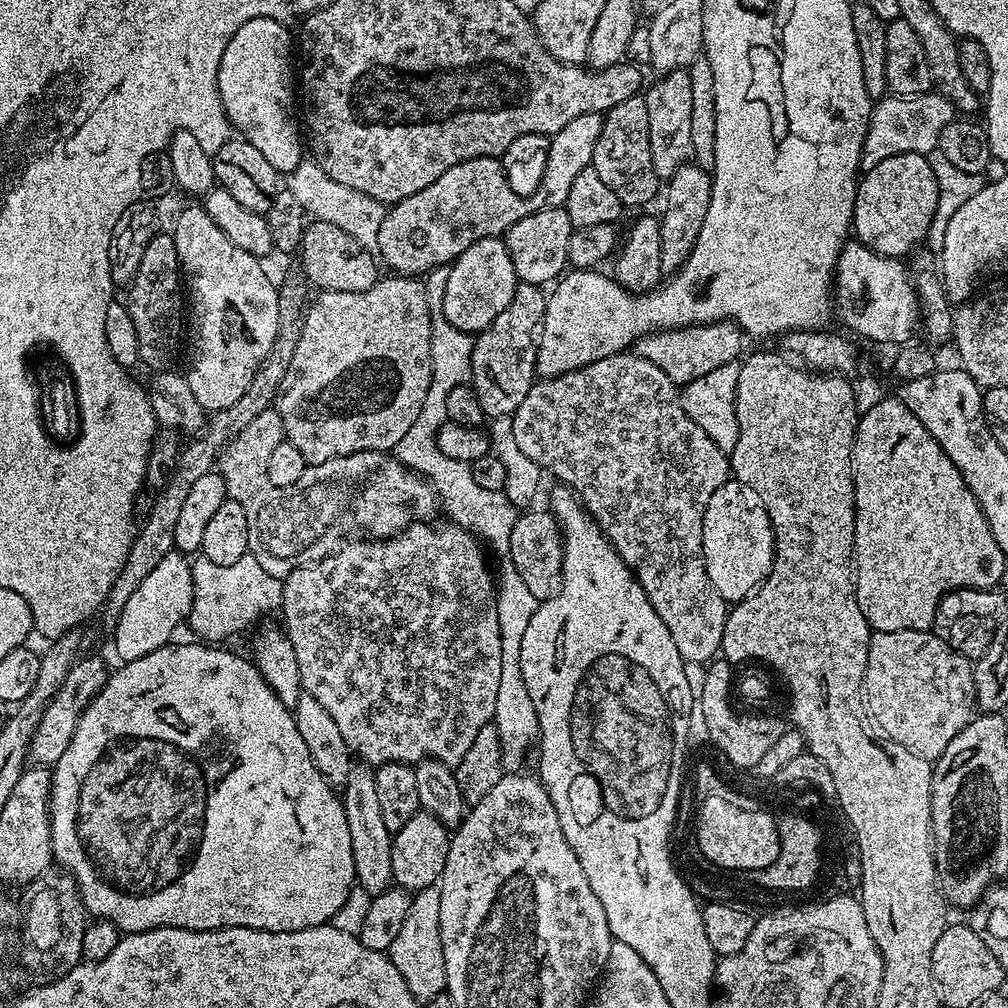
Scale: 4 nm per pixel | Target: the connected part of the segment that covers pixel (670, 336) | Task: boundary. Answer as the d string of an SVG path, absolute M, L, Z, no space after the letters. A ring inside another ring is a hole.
M715 320L712 324L690 324L687 328L665 328L640 337L634 345L636 355L654 362L677 386L689 384L702 374L710 374L718 366L735 364L741 359L745 337L731 320Z

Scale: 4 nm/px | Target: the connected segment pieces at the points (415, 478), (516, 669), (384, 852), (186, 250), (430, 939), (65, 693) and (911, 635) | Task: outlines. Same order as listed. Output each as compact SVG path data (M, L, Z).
M271 406L238 436L233 437L219 455L218 471L226 482L228 499L238 502L238 506L246 510L249 549L261 547L279 556L292 556L293 553L300 552L300 549L320 548L327 536L340 536L355 528L361 528L364 531L361 533L372 538L377 532L385 532L389 536L393 529L401 529L400 524L410 527L417 522L428 522L435 517L432 515L436 508L438 512L438 497L432 485L396 459L395 455L387 452L356 452L353 456L339 456L321 464L310 464L299 484L273 486L266 474L266 466L270 463L274 446L283 440L282 418L276 413L275 407Z
M501 559L500 576L498 572L498 583L496 585L496 605L498 606L498 630L502 640L502 679L498 682L498 698L494 701L494 714L492 723L498 730L498 742L502 742L502 766L505 773L516 774L521 771L524 759L528 756L528 751L533 751L537 743L540 727L538 726L538 714L534 710L534 702L530 702L530 693L526 690L526 682L522 679L522 670L520 669L520 655L522 654L522 638L526 635L526 626L530 618L534 618L534 610L538 601L534 594L526 587L526 582L518 578L518 570L514 570L511 560Z
M363 762L353 763L350 776L346 778L342 789L344 813L346 814L346 826L350 830L350 850L354 858L354 870L356 871L356 884L362 890L366 890L371 897L381 896L383 892L393 887L392 879L392 837L393 832L386 830L386 821L382 819L382 809L378 803L378 786L373 765Z
M192 202L189 208L184 208L176 216L176 228L171 229L174 238L174 246L178 250L178 258L180 259L180 267L182 269L183 279L186 281L186 304L190 309L190 348L192 344L192 365L186 371L186 379L190 390L194 390L194 398L198 398L198 402L209 413L222 411L223 408L230 407L246 393L250 382L255 379L258 370L267 360L267 356L274 346L274 340L278 335L278 304L279 294L277 285L272 285L270 277L264 273L264 268L257 257L246 254L246 250L242 250L238 246L234 246L234 242L230 242L230 238L226 238L226 234L222 234L222 230L218 230L218 226L214 226L214 222L210 218L210 214L199 203Z
M437 889L415 893L401 933L391 943L388 951L388 957L404 976L408 988L416 992L422 1002L427 1002L430 997L436 997L447 989L445 956L442 954L440 940L440 912L441 898Z
M86 656L77 659L76 664L70 670L70 674L66 674L66 680L58 686L58 690L44 708L42 718L36 727L36 733L33 734L28 747L28 755L33 765L55 766L58 758L62 758L62 754L66 754L66 746L70 746L76 724L80 721L81 712L87 708L92 697L100 691L100 687L108 681L110 668L104 665L103 658Z
M873 631L862 693L871 723L910 754L936 761L977 711L973 667L973 661L946 646L935 631Z

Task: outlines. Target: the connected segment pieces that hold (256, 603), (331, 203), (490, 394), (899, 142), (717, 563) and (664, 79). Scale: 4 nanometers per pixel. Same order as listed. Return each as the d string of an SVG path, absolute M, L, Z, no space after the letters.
M200 554L191 565L194 594L186 624L192 627L197 641L224 642L227 636L250 627L262 612L272 612L275 608L277 611L284 603L283 579L266 574L254 554L238 558L231 566L218 566L218 562L210 562Z
M302 160L295 170L287 175L286 188L302 204L307 215L313 219L328 221L345 230L364 248L377 249L378 230L381 229L386 211L385 205L379 200L334 182L313 160Z
M517 283L514 298L494 322L475 337L472 345L472 379L470 386L482 402L485 417L511 417L522 406L522 398L537 379L536 342L540 324L544 321L546 292L539 284Z
M923 92L917 96L885 95L872 105L870 122L866 130L866 138L860 151L860 172L874 170L878 162L886 162L886 158L894 158L894 154L922 154L939 149L942 130L950 126L954 118L952 101L941 96L939 92Z
M725 479L710 494L702 518L702 550L706 574L726 602L739 602L751 596L772 570L772 523L762 506L762 498L741 480Z
M679 68L665 72L643 93L646 102L646 114L650 114L650 162L654 162L654 174L667 182L674 170L693 159L694 141L690 131L690 118L693 114L693 87L690 86L690 74Z

